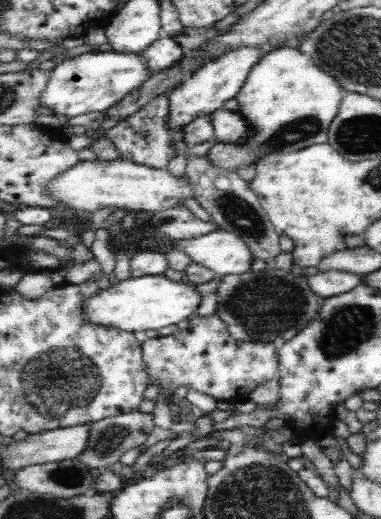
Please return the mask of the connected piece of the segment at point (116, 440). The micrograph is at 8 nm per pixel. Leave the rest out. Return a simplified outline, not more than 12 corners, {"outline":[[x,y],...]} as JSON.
{"outline":[[140,410],[118,414],[89,429],[77,457],[96,474],[142,446],[154,426]]}

